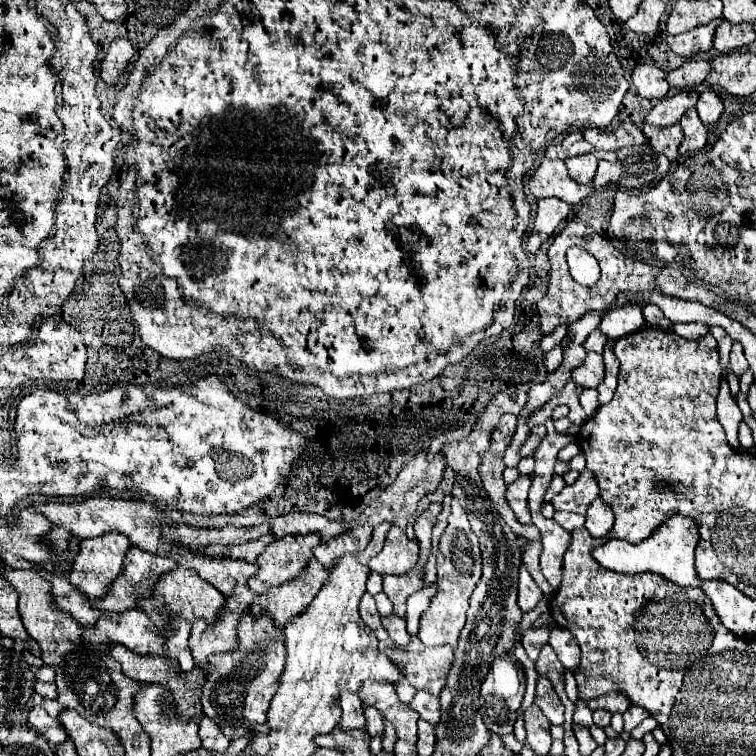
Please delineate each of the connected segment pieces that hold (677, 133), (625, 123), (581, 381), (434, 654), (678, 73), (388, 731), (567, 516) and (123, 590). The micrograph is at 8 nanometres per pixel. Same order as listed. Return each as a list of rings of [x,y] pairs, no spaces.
[[[644,123],[644,135],[650,141],[650,145],[666,155],[670,161],[674,161],[678,157],[678,147],[684,141],[684,133],[680,129],[680,125],[670,125],[670,127],[656,127],[656,125],[648,125]]]
[[[628,117],[616,118],[617,127],[612,123],[606,129],[587,128],[584,130],[584,138],[597,150],[617,151],[624,146],[641,144],[644,135],[636,124]]]
[[[598,353],[586,355],[586,361],[572,371],[572,379],[582,389],[594,389],[602,381],[602,357]]]
[[[412,637],[410,643],[406,645],[406,653],[404,653],[404,647],[402,649],[388,649],[386,650],[386,656],[402,673],[400,681],[394,683],[396,687],[396,693],[398,693],[398,699],[402,703],[410,703],[410,699],[414,697],[416,691],[420,689],[428,689],[432,695],[440,695],[442,687],[446,685],[446,679],[448,679],[448,671],[452,669],[452,661],[454,661],[454,649],[450,645],[440,645],[440,647],[426,647],[424,643],[420,643],[418,637]]]
[[[687,61],[681,67],[668,73],[668,83],[678,89],[696,87],[705,81],[711,71],[711,65],[707,61]]]
[[[386,721],[384,739],[382,739],[382,747],[384,747],[384,751],[388,751],[388,753],[394,753],[394,745],[396,745],[396,741],[398,741],[398,737],[396,737],[396,731],[394,731],[392,723],[388,723],[388,721]]]
[[[556,511],[554,521],[556,521],[560,527],[564,527],[566,531],[570,531],[570,533],[572,533],[574,529],[579,529],[584,525],[584,517],[574,515],[574,513],[560,513],[560,511]]]
[[[130,547],[128,559],[124,561],[124,573],[110,585],[108,597],[92,601],[98,611],[122,613],[126,609],[138,609],[138,595],[152,595],[154,585],[168,571],[176,569],[174,559],[146,553],[138,547]]]

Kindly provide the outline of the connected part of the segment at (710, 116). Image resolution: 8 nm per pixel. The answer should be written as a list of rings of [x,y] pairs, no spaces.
[[[708,89],[708,91],[704,91],[700,95],[700,99],[696,103],[696,109],[698,109],[700,119],[706,125],[712,125],[712,123],[716,123],[722,117],[722,113],[724,113],[724,101],[722,101],[722,97],[720,97],[718,91]]]

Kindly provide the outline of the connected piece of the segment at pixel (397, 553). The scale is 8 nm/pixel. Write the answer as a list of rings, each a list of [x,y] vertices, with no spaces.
[[[390,535],[390,543],[370,561],[370,569],[380,575],[404,575],[418,563],[418,543],[406,535]]]

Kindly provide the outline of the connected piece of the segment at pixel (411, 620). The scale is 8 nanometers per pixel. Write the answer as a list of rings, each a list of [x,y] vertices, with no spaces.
[[[436,583],[430,587],[424,587],[424,589],[420,589],[420,591],[416,591],[414,595],[410,595],[408,597],[408,633],[410,635],[416,635],[418,633],[418,619],[420,619],[420,615],[428,609],[428,605],[430,605],[430,601],[432,601],[432,597],[434,597],[434,593],[436,593]]]

